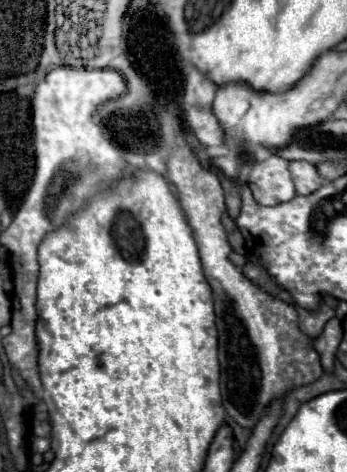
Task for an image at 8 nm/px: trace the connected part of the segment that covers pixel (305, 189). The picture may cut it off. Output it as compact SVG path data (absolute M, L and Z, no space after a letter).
M290 161L290 173L298 195L310 195L324 183L316 173L316 167L308 161Z

